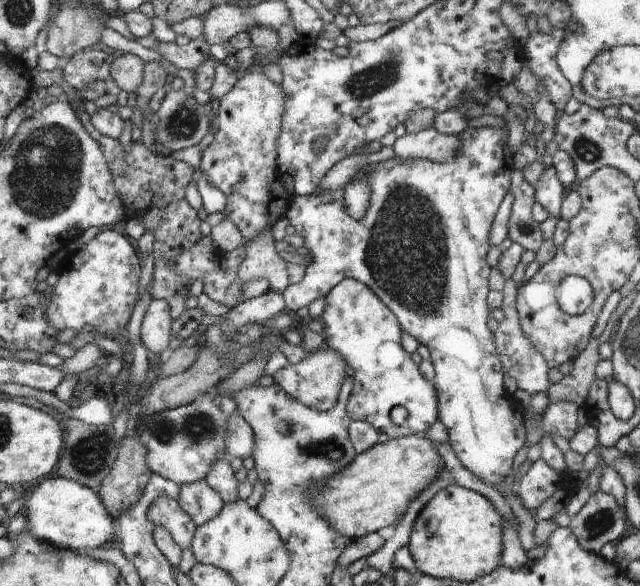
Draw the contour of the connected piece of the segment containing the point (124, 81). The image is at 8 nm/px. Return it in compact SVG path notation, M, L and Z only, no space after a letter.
M122 54L111 65L112 79L116 85L128 93L136 93L142 83L144 61L134 54Z

